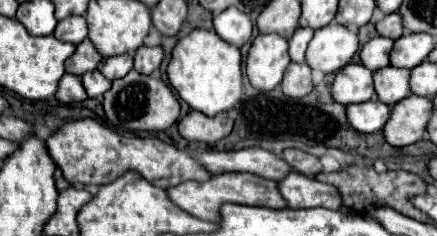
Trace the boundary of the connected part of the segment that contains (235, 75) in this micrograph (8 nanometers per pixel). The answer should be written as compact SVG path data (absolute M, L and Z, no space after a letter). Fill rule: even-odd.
M195 28L185 38L181 38L167 66L169 84L177 90L179 98L185 100L193 110L199 110L207 116L231 110L243 94L243 76L241 76L241 52L237 46L227 44L213 30Z

